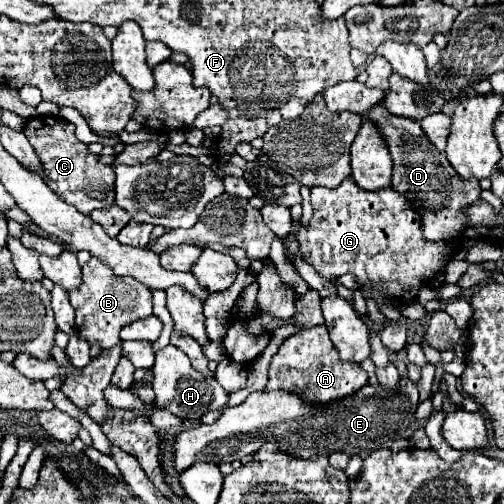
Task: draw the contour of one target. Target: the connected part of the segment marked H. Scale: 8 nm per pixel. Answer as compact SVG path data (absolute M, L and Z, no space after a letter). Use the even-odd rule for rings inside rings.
M173 344L161 348L155 354L155 364L151 368L151 388L155 392L155 406L169 410L185 422L197 422L205 412L217 410L227 402L227 394L219 386L219 382L215 378L205 378L203 374L199 374L191 366L187 354Z

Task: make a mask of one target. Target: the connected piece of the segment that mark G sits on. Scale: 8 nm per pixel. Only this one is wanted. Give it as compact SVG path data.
M345 178L341 186L329 188L311 188L311 206L313 216L307 226L299 226L297 242L301 258L311 264L323 278L335 278L341 274L353 274L357 278L359 290L363 296L373 298L377 306L395 306L403 308L415 302L421 286L429 284L435 276L443 256L449 250L461 248L461 242L427 242L421 234L419 214L411 208L405 196L397 194L393 188L383 188L379 192L367 192L355 184L353 178Z

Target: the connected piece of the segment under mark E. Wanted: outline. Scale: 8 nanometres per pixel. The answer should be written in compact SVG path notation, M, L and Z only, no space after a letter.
M401 378L399 390L363 386L359 392L331 402L329 406L309 406L297 394L291 392L253 392L239 406L227 408L223 416L213 424L197 424L179 432L173 438L171 460L175 472L191 468L195 462L233 462L247 454L257 452L265 442L275 442L281 452L311 458L313 454L327 456L329 452L367 454L375 448L389 448L409 424L419 404L417 386L409 378Z

